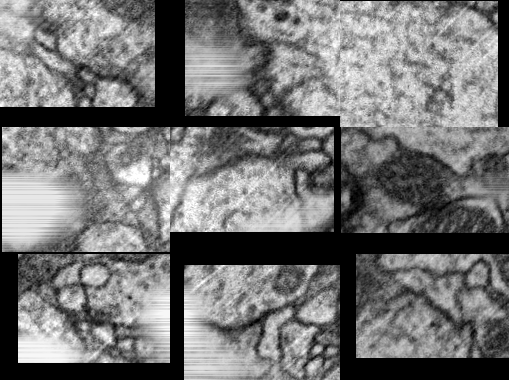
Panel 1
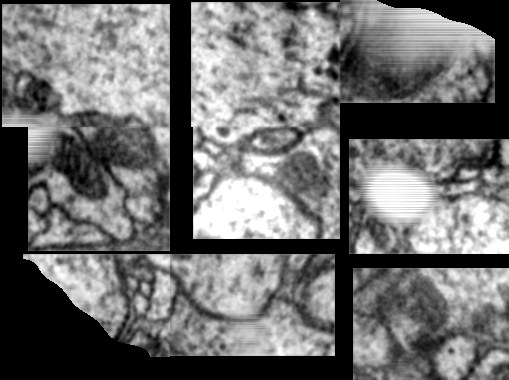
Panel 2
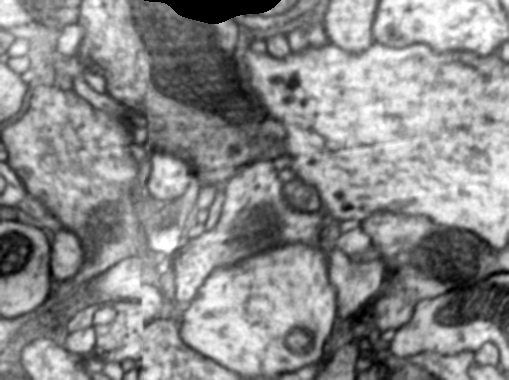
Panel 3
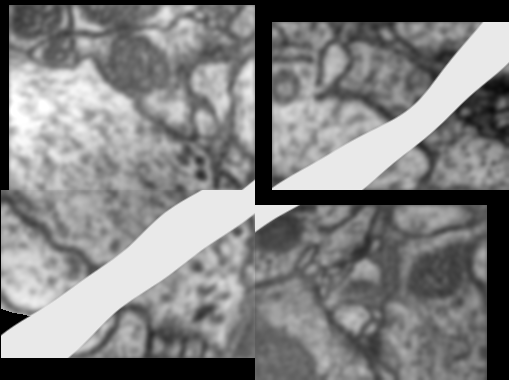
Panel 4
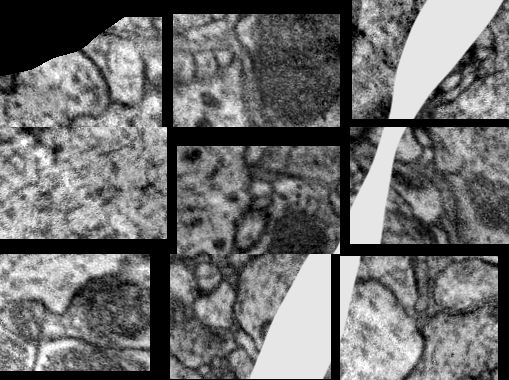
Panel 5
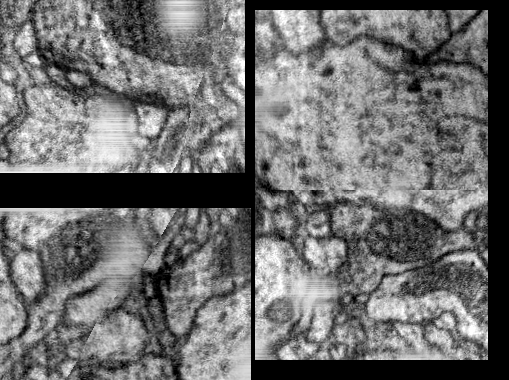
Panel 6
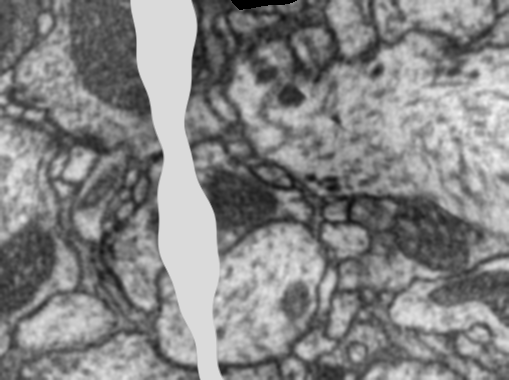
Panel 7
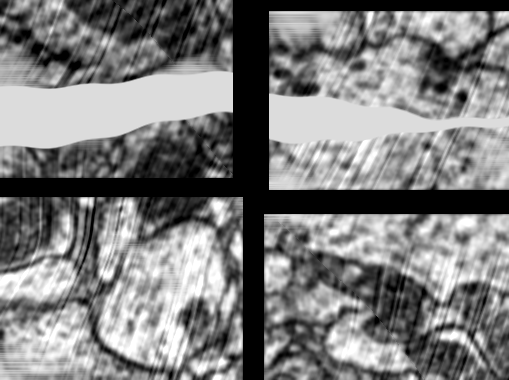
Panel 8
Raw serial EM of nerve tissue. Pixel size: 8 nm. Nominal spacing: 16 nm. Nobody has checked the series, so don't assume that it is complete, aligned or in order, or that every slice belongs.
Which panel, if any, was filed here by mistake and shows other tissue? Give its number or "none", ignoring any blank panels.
none

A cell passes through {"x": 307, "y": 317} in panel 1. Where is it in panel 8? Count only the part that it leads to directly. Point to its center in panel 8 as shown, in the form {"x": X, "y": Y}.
{"x": 270, "y": 343}

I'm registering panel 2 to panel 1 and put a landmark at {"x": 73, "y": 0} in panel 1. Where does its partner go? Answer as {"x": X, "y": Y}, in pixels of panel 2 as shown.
{"x": 437, "y": 98}

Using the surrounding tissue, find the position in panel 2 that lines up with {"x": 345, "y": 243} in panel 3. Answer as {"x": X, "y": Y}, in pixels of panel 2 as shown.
{"x": 207, "y": 164}

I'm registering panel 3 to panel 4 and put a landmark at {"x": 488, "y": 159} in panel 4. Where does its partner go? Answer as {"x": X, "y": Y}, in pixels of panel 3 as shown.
{"x": 133, "y": 335}

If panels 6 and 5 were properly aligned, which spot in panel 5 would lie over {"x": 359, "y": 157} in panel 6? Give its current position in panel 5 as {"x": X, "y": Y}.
{"x": 122, "y": 187}

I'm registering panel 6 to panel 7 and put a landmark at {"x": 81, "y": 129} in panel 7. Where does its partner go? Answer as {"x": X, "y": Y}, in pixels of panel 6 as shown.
{"x": 137, "y": 89}

